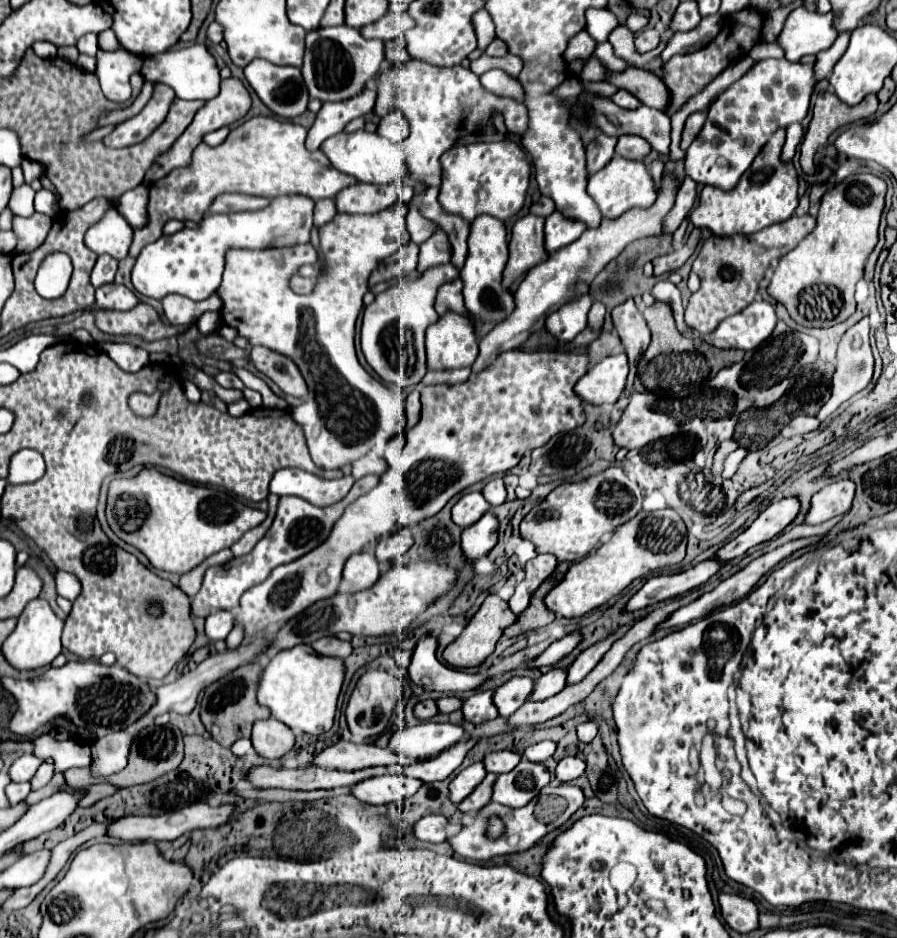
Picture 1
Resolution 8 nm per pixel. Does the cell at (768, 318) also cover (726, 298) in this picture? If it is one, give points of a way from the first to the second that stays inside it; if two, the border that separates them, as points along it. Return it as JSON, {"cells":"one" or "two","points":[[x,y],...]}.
{"cells":"two","points":[[703,335],[712,332],[725,317],[741,312],[746,306],[749,306],[757,299]]}

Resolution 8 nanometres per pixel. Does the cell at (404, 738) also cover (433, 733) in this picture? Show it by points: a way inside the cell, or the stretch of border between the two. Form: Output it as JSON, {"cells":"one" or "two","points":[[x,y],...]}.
{"cells":"one","points":[[418,739]]}

